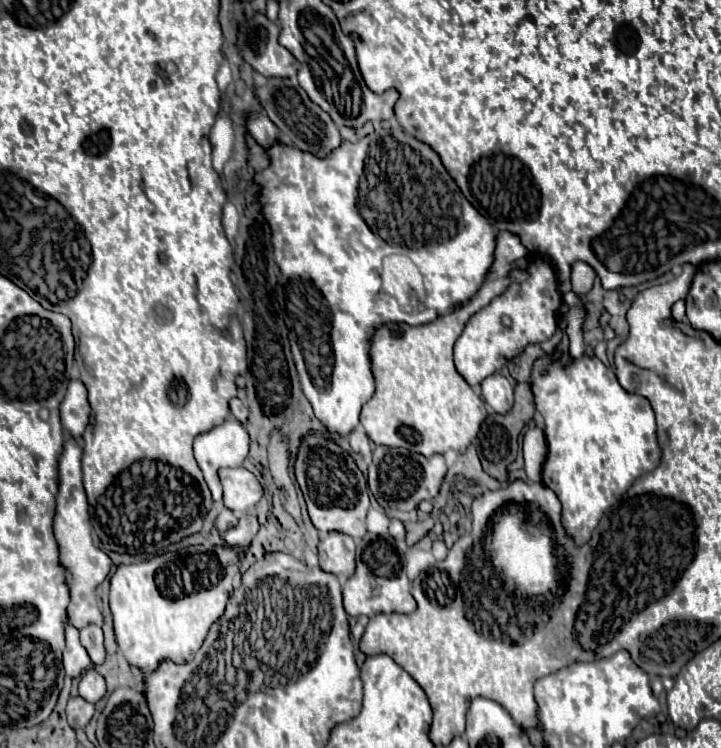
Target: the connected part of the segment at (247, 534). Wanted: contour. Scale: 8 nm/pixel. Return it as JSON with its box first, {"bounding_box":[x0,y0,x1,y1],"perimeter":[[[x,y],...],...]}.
{"bounding_box":[224,518,258,548],"perimeter":[[[242,518],[232,530],[228,530],[224,534],[224,540],[232,548],[242,548],[242,546],[248,546],[252,542],[256,532],[258,532],[258,520],[256,518],[252,518],[252,520]]]}

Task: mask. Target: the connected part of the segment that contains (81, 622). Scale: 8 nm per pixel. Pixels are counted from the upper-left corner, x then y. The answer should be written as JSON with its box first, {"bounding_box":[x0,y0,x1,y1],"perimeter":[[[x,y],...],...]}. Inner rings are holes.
{"bounding_box":[54,438,112,628],"perimeter":[[[68,438],[64,444],[64,452],[60,458],[60,492],[56,496],[56,516],[54,516],[54,534],[60,544],[60,558],[68,572],[70,584],[70,604],[68,618],[76,628],[84,628],[86,624],[102,624],[102,612],[98,600],[94,596],[94,588],[110,574],[112,560],[92,544],[90,526],[88,526],[88,502],[82,486],[82,446],[76,438]]]}

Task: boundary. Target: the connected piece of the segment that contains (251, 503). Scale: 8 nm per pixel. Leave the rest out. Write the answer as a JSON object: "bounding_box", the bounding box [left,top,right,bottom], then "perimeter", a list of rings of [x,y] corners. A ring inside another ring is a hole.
{"bounding_box":[220,466,264,512],"perimeter":[[[244,466],[220,470],[220,482],[224,488],[224,504],[234,512],[254,508],[264,494],[258,478]]]}

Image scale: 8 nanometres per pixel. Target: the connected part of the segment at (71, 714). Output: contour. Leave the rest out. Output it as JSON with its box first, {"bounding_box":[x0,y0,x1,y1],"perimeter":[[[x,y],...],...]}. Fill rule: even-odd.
{"bounding_box":[66,696,94,730],"perimeter":[[[74,696],[68,700],[68,706],[66,706],[66,716],[68,716],[68,724],[78,730],[78,728],[84,728],[90,718],[94,716],[94,706],[86,700],[82,700],[80,696]]]}

